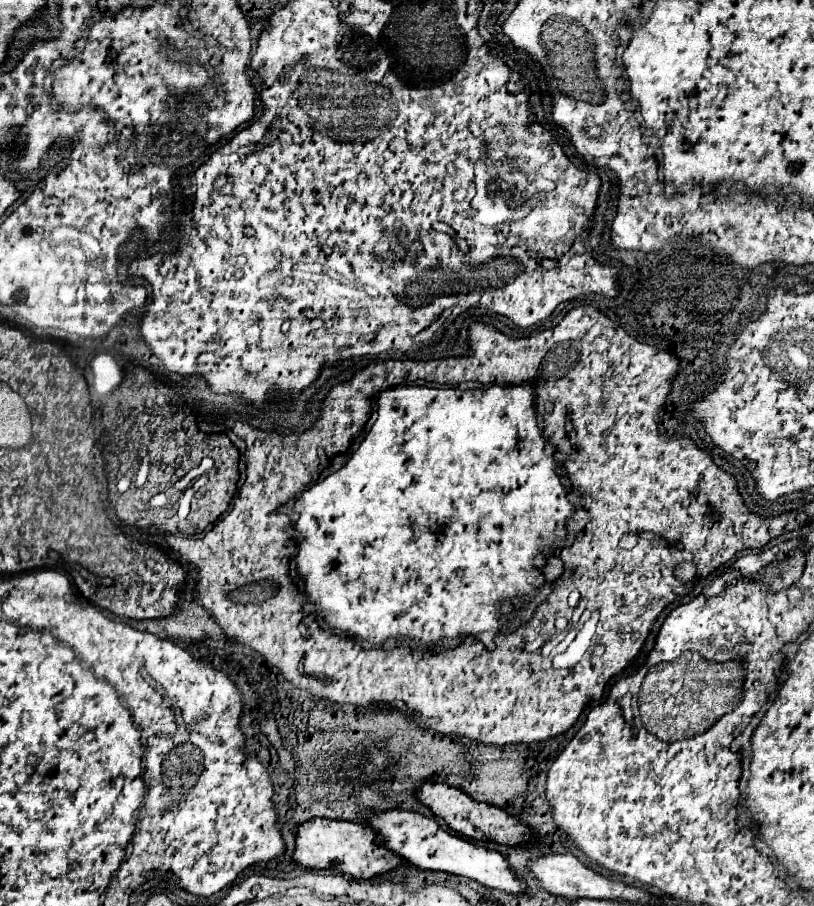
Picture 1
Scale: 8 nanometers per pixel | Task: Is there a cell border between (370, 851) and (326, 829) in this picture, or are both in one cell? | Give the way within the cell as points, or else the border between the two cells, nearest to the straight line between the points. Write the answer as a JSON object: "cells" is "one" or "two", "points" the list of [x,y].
{"cells":"one","points":[[348,836]]}

